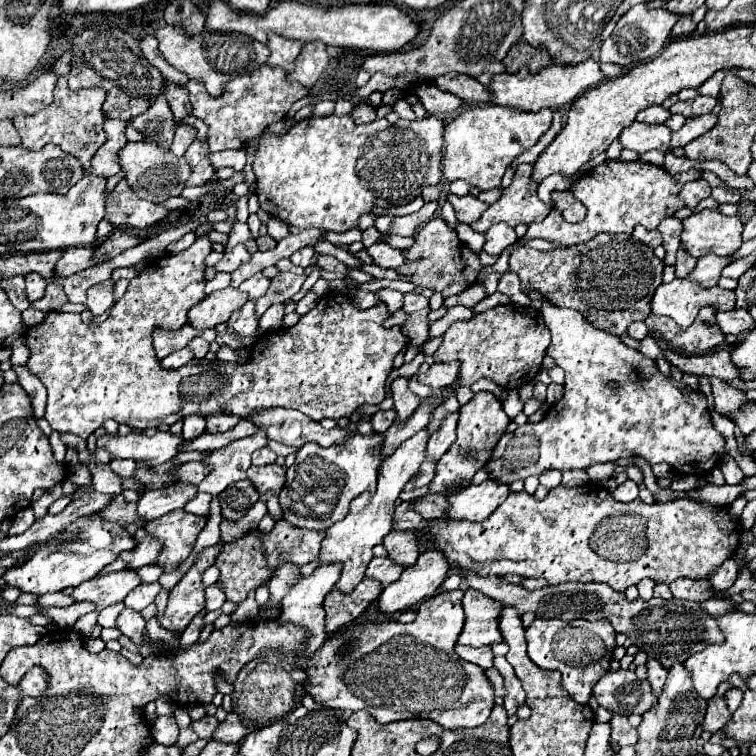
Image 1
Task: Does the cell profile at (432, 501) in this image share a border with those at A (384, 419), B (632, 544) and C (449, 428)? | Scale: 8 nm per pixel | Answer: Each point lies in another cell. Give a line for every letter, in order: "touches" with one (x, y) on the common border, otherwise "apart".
A: apart
B: touches (434, 518)
C: apart

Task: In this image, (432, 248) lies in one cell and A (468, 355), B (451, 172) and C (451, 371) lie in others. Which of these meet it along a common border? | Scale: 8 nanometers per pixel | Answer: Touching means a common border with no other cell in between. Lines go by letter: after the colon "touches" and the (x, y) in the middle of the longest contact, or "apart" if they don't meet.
A: apart
B: apart
C: apart

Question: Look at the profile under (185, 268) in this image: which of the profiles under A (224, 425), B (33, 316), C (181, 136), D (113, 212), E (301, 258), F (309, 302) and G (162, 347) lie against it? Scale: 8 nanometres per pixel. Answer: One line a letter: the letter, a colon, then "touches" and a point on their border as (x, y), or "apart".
A: touches (225, 414)
B: touches (39, 322)
C: apart
D: apart
E: apart
F: touches (312, 307)
G: touches (165, 331)

